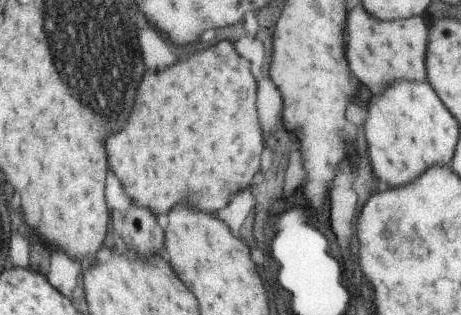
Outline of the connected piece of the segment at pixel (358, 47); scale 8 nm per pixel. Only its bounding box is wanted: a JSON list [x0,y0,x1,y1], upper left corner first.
[346,6,429,94]

